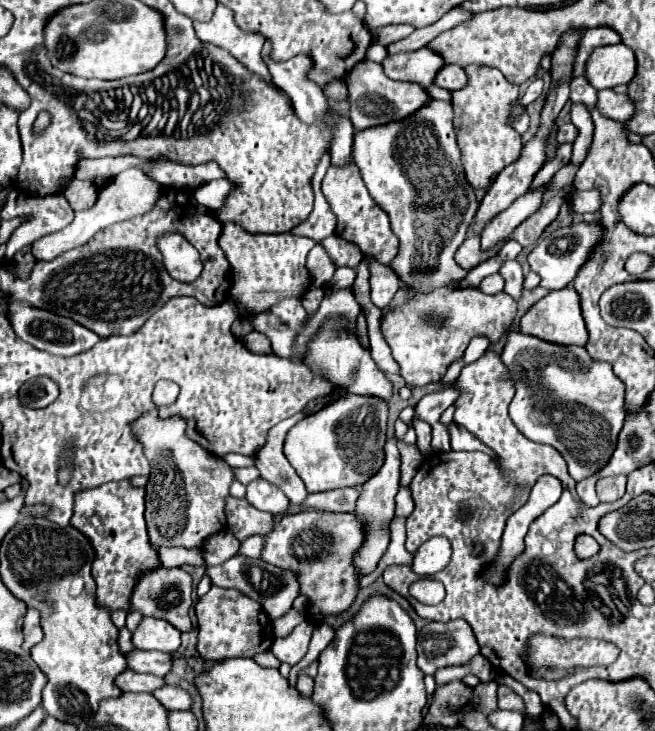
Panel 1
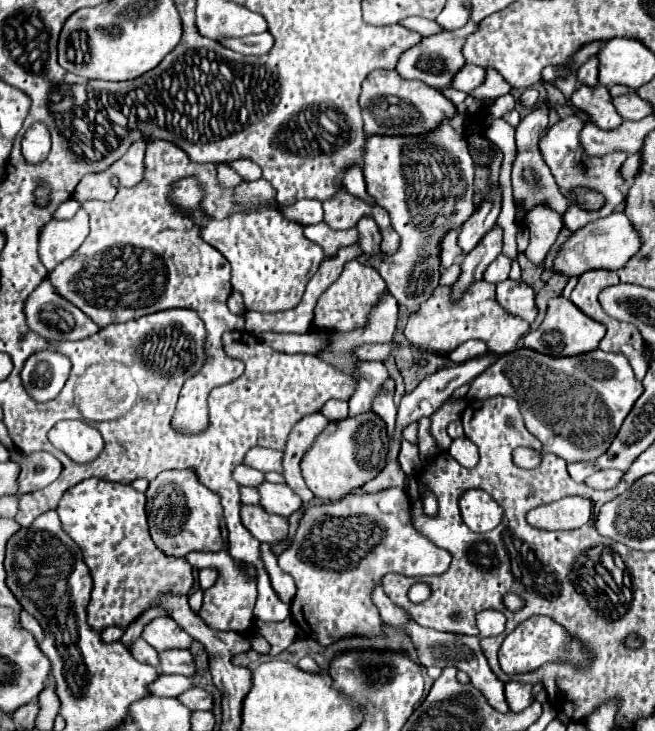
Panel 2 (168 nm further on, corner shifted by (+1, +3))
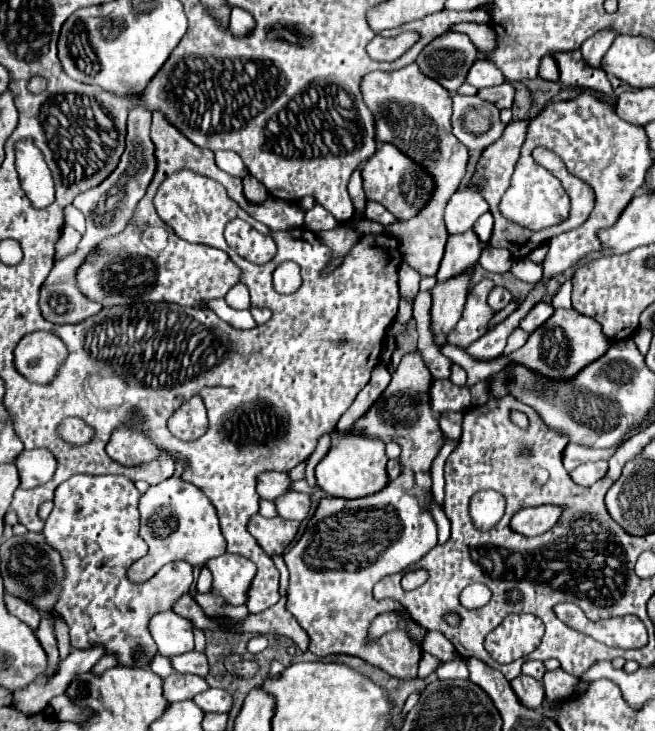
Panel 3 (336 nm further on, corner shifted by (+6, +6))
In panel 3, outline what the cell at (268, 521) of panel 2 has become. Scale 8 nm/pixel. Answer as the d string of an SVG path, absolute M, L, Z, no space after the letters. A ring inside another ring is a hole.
M260 514L250 516L248 530L256 538L256 542L266 550L268 556L282 554L286 546L292 542L292 538L298 532L298 522L284 520L280 516L276 518L264 518Z

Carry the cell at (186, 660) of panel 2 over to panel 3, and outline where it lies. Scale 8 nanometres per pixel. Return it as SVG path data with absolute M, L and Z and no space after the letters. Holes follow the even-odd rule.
M196 650L172 656L170 662L172 662L172 668L180 674L196 674L196 676L206 676L208 674L208 660L202 652L196 652Z

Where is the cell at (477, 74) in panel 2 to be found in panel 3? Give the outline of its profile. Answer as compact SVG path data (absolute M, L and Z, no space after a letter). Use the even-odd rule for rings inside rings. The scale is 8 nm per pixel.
M478 60L472 64L466 82L476 86L476 88L486 88L486 86L498 86L502 84L506 78L502 76L502 72L488 60Z

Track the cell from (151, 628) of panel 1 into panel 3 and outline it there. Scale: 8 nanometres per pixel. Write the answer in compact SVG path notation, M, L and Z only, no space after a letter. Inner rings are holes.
M172 610L158 612L150 620L148 628L158 646L158 654L162 654L162 656L184 654L194 648L192 624L186 618L174 614Z

